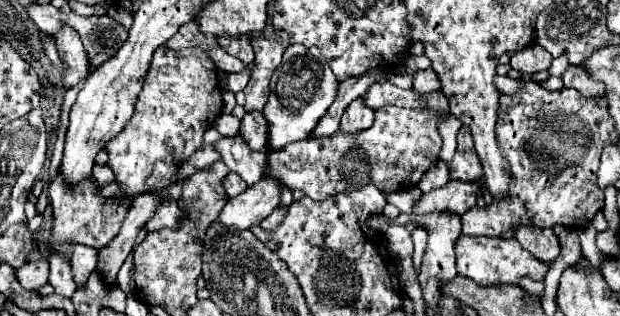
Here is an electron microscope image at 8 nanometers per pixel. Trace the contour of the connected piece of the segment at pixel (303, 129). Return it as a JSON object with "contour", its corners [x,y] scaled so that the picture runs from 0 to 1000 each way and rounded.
{"contour":[[[465,142],[452,212],[445,212],[439,231],[435,307],[423,345],[423,364],[432,389],[432,478],[452,478],[452,465],[461,465],[465,453],[497,440],[513,377],[535,332],[542,288],[545,256],[510,149]]]}

